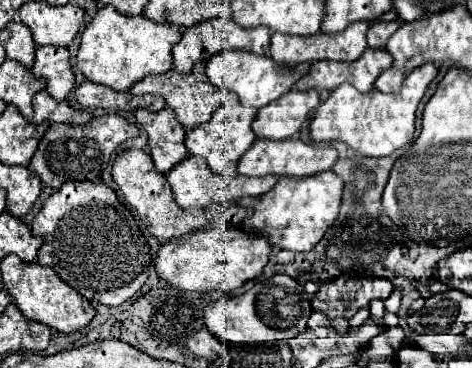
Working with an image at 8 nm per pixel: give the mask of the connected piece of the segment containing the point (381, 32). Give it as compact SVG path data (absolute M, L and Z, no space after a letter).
M375 22L369 26L369 32L367 32L367 44L371 48L383 48L387 38L399 28L401 24L399 22Z

